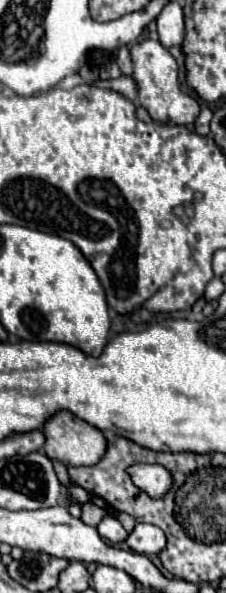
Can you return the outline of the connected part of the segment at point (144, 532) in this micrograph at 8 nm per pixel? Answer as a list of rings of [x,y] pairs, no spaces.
[[[136,524],[134,530],[128,534],[126,544],[132,552],[136,554],[146,554],[146,556],[154,556],[158,552],[162,552],[162,548],[166,546],[166,536],[164,532],[154,526],[154,524]]]

